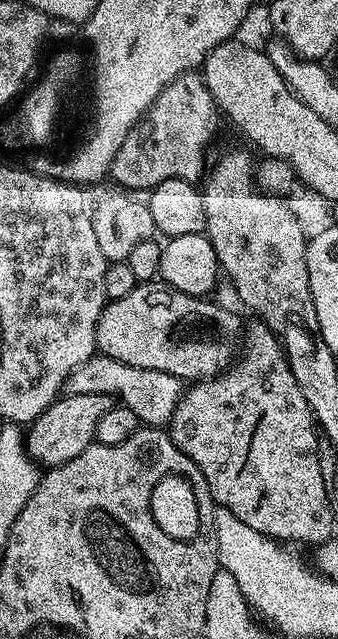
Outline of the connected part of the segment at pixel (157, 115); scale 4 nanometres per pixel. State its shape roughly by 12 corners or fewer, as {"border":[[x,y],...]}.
{"border":[[176,77],[110,166],[122,189],[197,184],[219,109]]}

